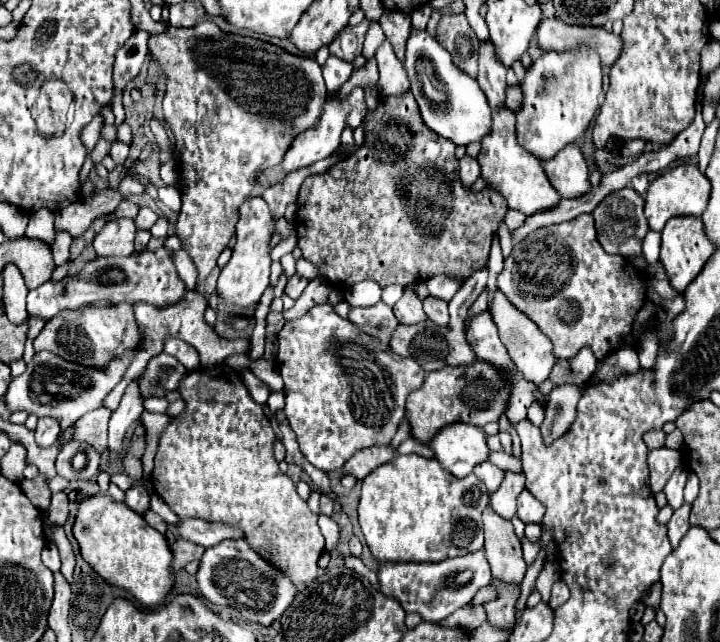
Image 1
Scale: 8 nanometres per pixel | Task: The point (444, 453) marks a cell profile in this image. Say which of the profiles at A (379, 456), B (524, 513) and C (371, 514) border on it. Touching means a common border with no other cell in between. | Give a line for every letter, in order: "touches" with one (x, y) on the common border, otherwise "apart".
A: apart
B: apart
C: touches (448, 471)

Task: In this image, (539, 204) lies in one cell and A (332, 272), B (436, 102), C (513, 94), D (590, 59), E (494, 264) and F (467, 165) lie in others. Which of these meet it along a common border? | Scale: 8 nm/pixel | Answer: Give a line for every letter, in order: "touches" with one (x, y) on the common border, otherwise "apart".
A: touches (500, 194)
B: touches (490, 127)
C: touches (510, 109)
D: touches (521, 144)
E: apart
F: touches (479, 167)

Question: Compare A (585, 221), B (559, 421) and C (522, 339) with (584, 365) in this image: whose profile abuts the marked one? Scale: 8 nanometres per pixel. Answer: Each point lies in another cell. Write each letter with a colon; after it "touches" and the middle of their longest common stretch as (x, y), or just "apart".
A: touches (578, 351)
B: touches (570, 384)
C: touches (552, 369)

